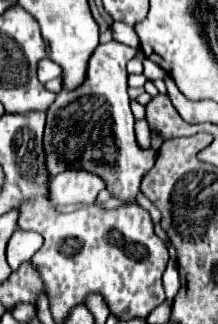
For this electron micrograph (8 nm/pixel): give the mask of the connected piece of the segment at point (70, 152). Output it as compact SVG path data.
M116 41L106 43L106 47L96 47L88 61L88 71L86 79L80 87L72 91L60 91L56 101L52 103L46 121L46 131L44 131L44 151L46 151L46 165L50 171L50 177L58 175L64 169L70 167L82 167L86 171L98 171L106 183L110 183L108 191L122 201L136 201L136 195L140 193L140 181L146 175L146 171L152 169L156 161L156 153L152 149L142 151L136 143L134 137L134 115L131 111L131 99L128 94L128 73L126 73L126 63L140 53L139 48L132 48Z

